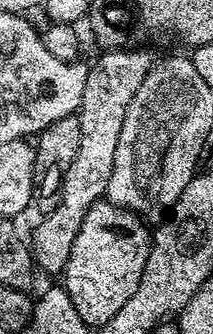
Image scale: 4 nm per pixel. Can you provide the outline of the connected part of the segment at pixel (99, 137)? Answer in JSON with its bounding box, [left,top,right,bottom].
[29,48,153,275]

